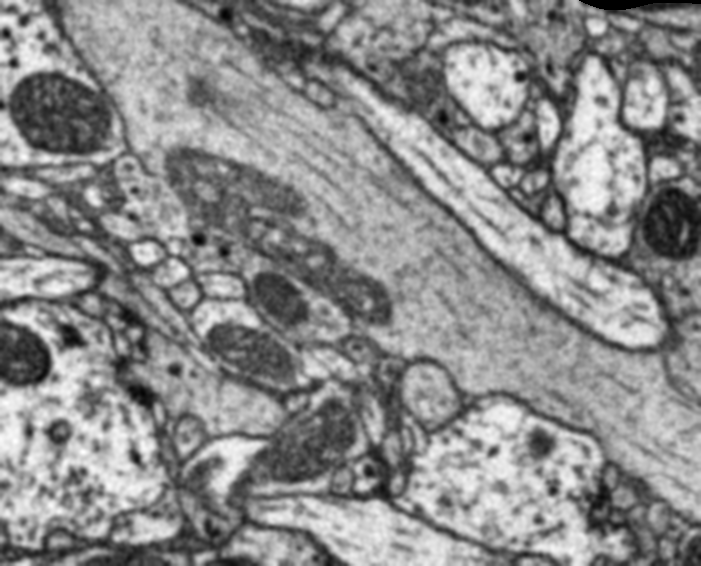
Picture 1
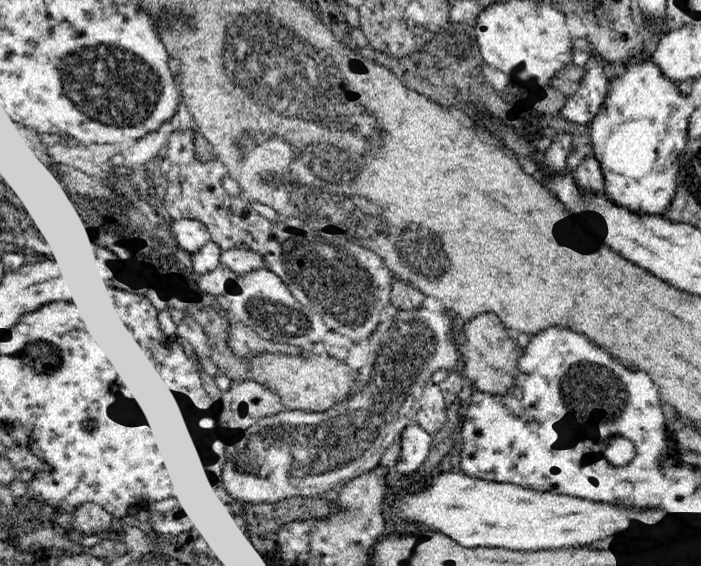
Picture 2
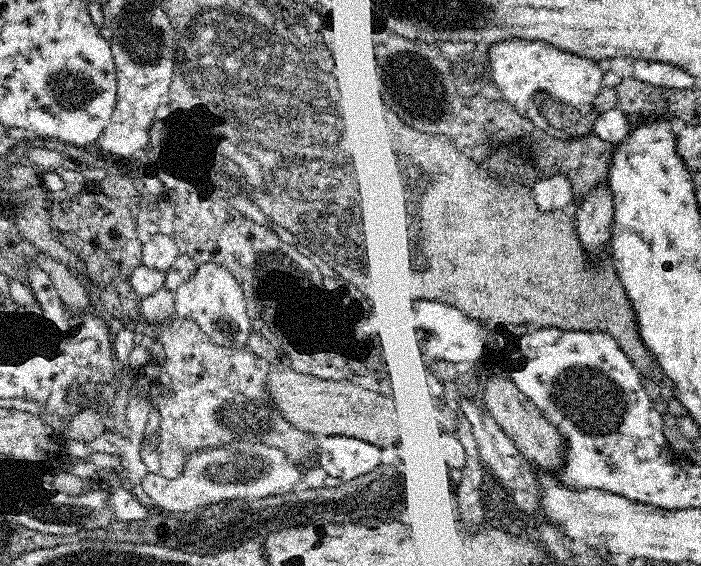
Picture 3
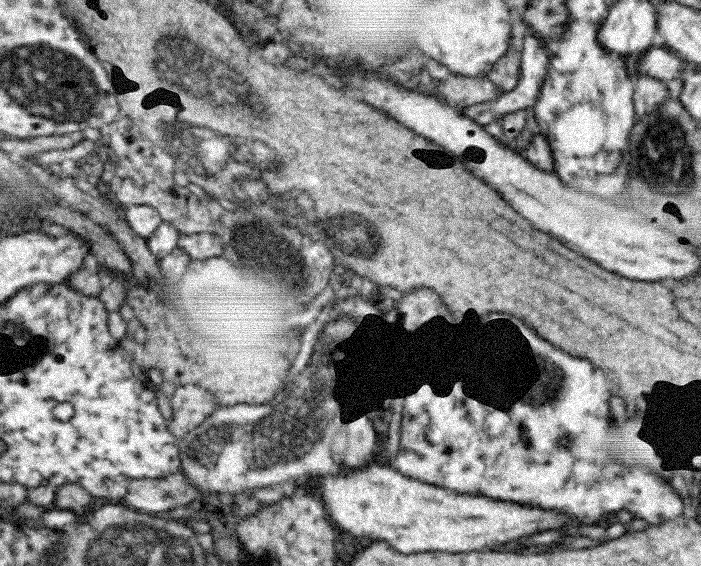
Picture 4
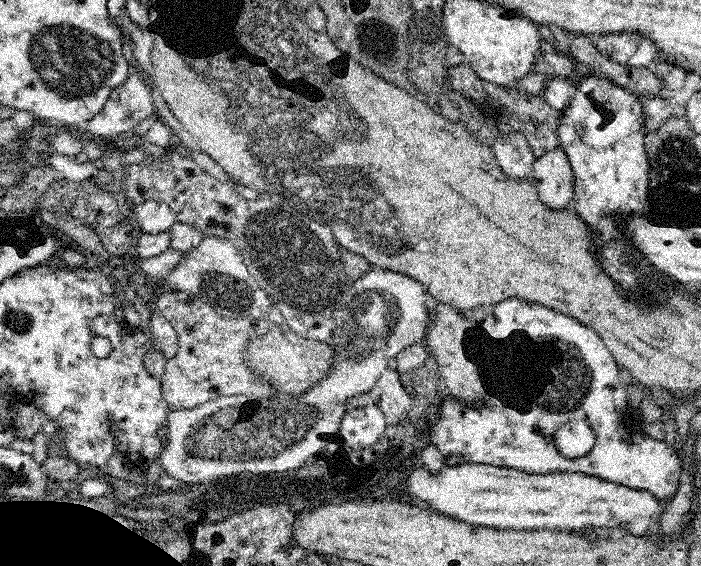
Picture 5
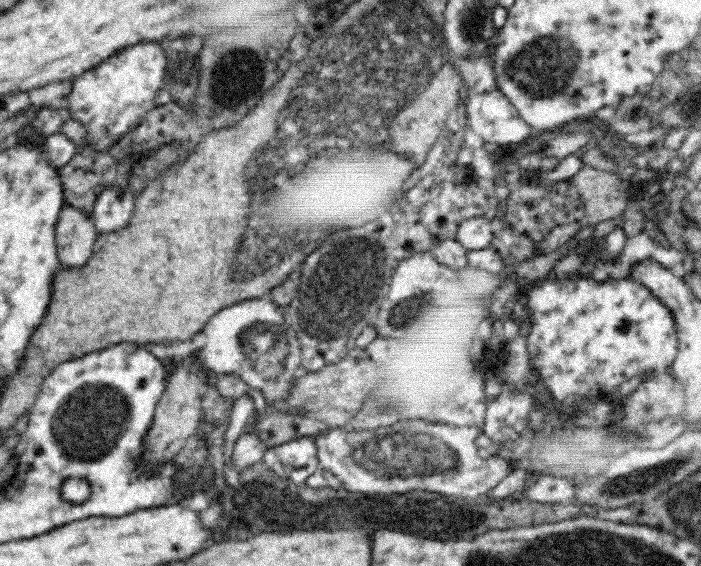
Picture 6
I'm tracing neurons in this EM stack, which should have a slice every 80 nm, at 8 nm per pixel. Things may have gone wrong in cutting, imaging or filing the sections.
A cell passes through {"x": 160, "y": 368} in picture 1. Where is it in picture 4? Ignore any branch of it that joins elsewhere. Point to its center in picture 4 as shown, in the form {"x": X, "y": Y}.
{"x": 233, "y": 374}

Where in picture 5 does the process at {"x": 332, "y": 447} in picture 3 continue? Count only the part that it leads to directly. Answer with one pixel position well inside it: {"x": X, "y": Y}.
{"x": 361, "y": 427}

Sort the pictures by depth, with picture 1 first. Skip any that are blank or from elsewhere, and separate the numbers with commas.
1, 4, 2, 5, 6, 3

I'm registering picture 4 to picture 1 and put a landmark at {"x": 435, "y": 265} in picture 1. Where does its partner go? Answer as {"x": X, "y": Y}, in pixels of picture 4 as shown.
{"x": 417, "y": 192}

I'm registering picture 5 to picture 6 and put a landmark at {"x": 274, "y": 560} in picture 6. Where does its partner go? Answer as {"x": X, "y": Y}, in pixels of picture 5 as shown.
{"x": 382, "y": 528}

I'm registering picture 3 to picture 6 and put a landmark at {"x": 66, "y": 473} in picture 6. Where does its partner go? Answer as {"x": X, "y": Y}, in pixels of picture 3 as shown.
{"x": 620, "y": 449}

